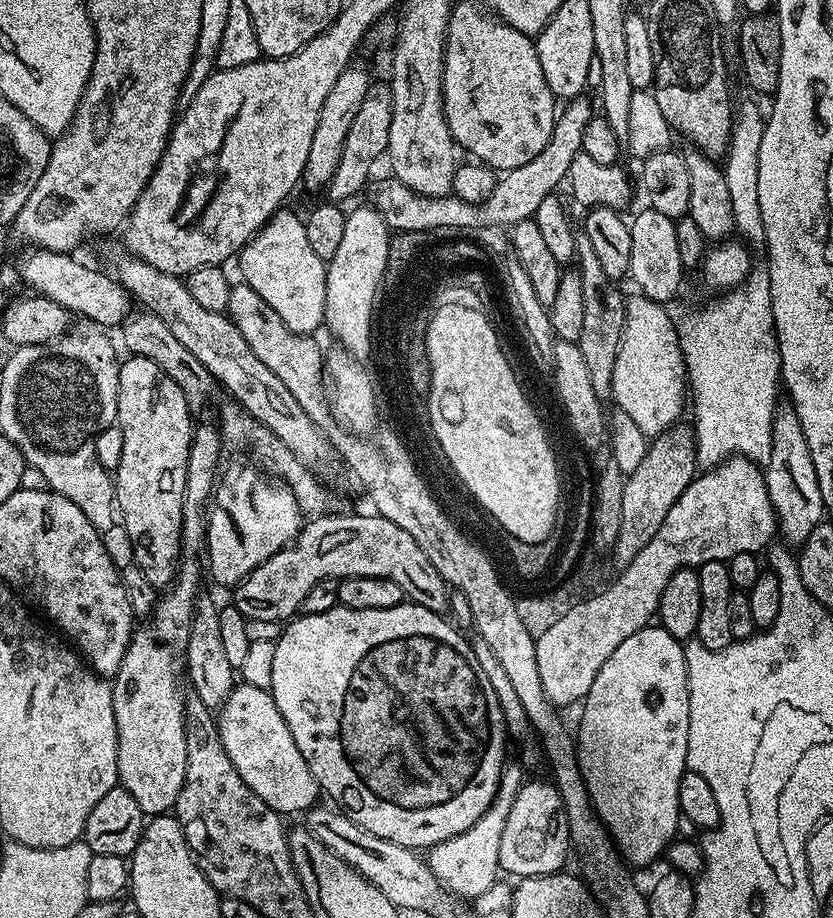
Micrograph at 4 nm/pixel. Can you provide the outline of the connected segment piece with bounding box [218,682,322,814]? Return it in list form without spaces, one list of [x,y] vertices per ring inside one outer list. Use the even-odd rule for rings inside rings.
[[[237,683],[219,709],[218,723],[220,741],[230,754],[230,762],[234,762],[234,770],[266,806],[281,814],[304,814],[321,799],[320,784],[306,766],[306,758],[302,758],[298,742],[294,742],[294,734],[290,734],[290,726],[286,726],[286,718],[282,718],[267,687]]]

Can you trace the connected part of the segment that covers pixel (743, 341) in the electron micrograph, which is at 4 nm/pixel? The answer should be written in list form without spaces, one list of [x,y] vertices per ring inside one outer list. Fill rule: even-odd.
[[[753,267],[741,284],[727,289],[719,296],[722,297],[705,308],[692,308],[688,312],[686,305],[677,303],[677,308],[671,309],[684,355],[684,365],[688,371],[690,412],[692,408],[696,415],[696,462],[704,470],[716,467],[731,456],[745,456],[748,460],[766,462],[770,458],[772,423],[778,407],[776,395],[781,395],[782,392],[780,351],[776,341],[767,267]]]

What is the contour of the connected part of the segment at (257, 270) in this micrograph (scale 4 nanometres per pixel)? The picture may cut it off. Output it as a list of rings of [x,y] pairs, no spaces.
[[[279,210],[269,217],[268,221],[263,224],[259,232],[244,245],[238,253],[240,260],[240,272],[243,283],[248,284],[262,297],[267,304],[290,326],[290,330],[303,332],[305,334],[315,333],[316,327],[324,324],[324,307],[326,306],[326,274],[328,269],[326,261],[318,258],[314,254],[314,249],[310,247],[310,241],[306,239],[306,226],[303,219],[292,212]]]

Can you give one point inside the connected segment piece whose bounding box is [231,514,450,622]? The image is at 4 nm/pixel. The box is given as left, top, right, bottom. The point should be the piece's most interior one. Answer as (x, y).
(331, 546)

